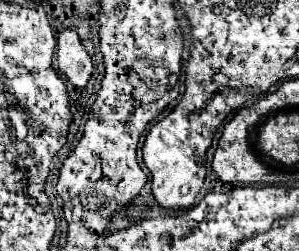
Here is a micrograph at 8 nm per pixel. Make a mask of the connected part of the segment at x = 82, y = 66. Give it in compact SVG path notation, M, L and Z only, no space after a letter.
M63 31L57 37L57 67L59 73L75 87L85 87L93 65L91 57L83 49L79 35L75 31Z

